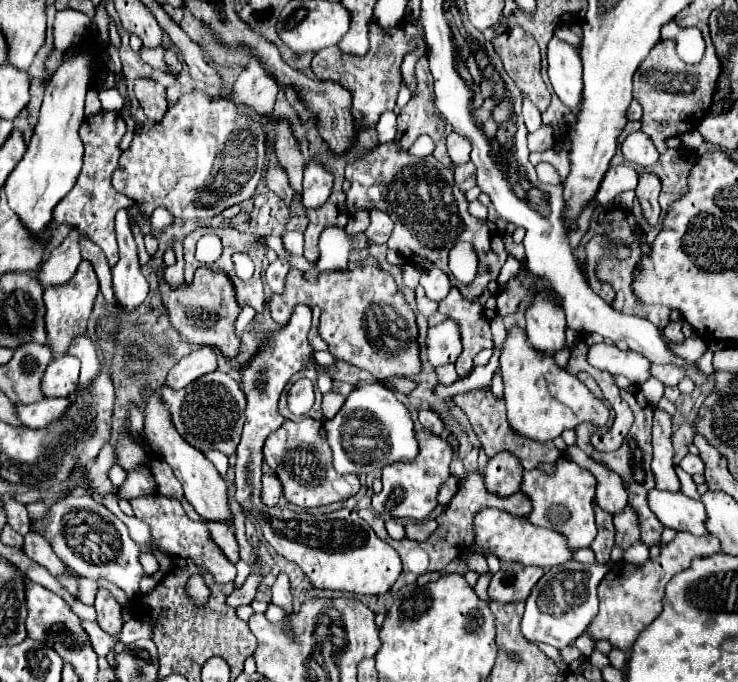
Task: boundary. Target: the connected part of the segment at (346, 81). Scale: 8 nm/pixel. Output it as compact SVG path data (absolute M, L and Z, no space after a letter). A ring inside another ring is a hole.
M378 24L368 26L370 44L378 44L376 52L368 52L364 58L346 56L338 48L324 48L312 58L312 70L320 80L334 80L342 84L352 94L352 116L356 122L356 134L360 134L362 126L376 126L380 114L384 110L394 110L396 96L400 90L400 64L404 56L412 50L412 44L406 42L402 26L394 26L382 32L382 38L378 40L378 32L382 28Z

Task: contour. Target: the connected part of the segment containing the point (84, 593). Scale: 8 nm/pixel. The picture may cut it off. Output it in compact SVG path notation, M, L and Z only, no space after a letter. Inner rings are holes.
M84 577L78 578L79 589L77 599L83 604L93 606L98 591L97 581Z

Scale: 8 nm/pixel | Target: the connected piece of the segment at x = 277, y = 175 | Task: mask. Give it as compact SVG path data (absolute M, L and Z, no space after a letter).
M272 166L268 170L268 188L272 192L276 192L286 204L290 204L294 200L294 190L290 188L290 182L286 180L286 172L282 172L282 168Z

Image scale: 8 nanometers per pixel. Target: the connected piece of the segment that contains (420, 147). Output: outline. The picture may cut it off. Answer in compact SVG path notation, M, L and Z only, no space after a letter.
M420 136L412 146L410 146L410 154L412 156L430 156L434 150L434 142L430 140L430 136Z

